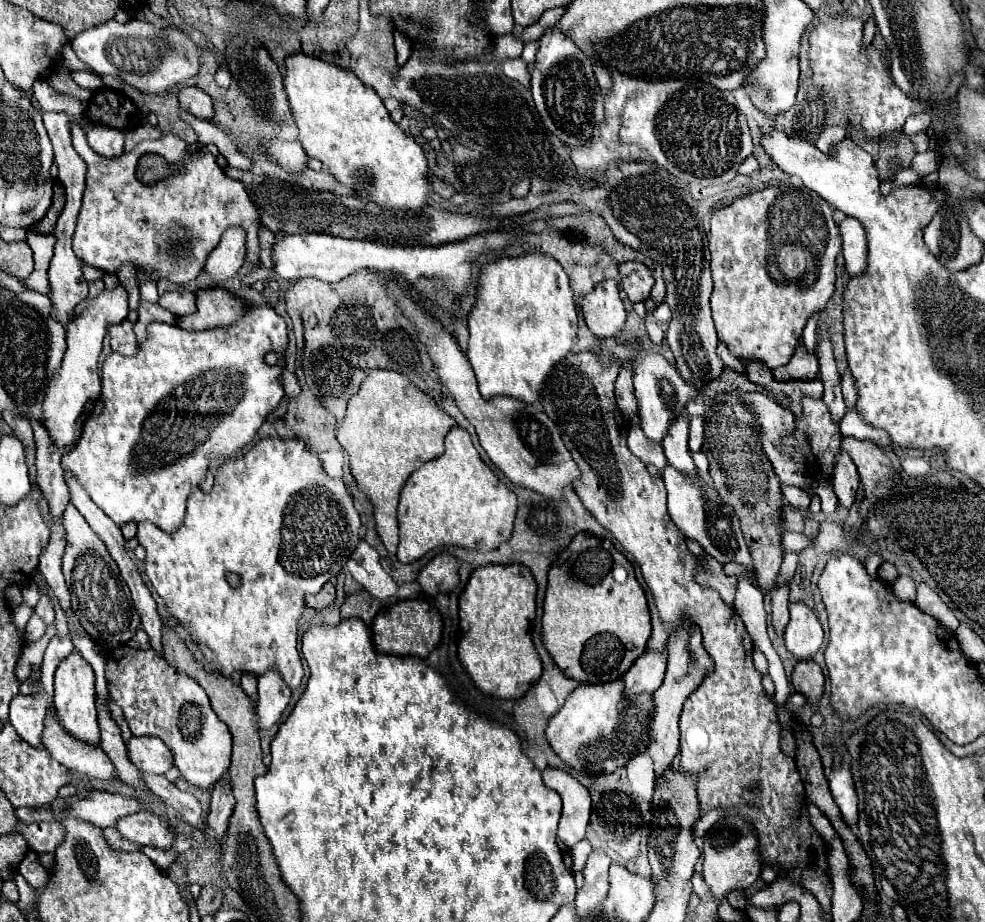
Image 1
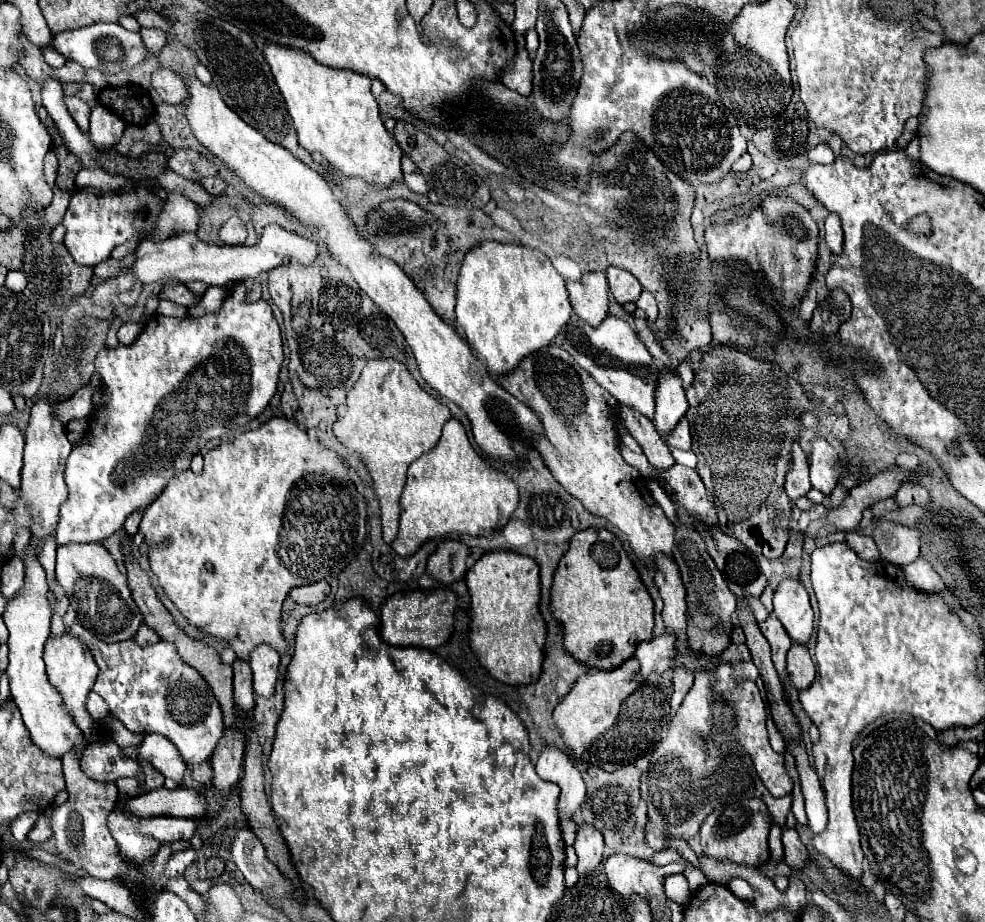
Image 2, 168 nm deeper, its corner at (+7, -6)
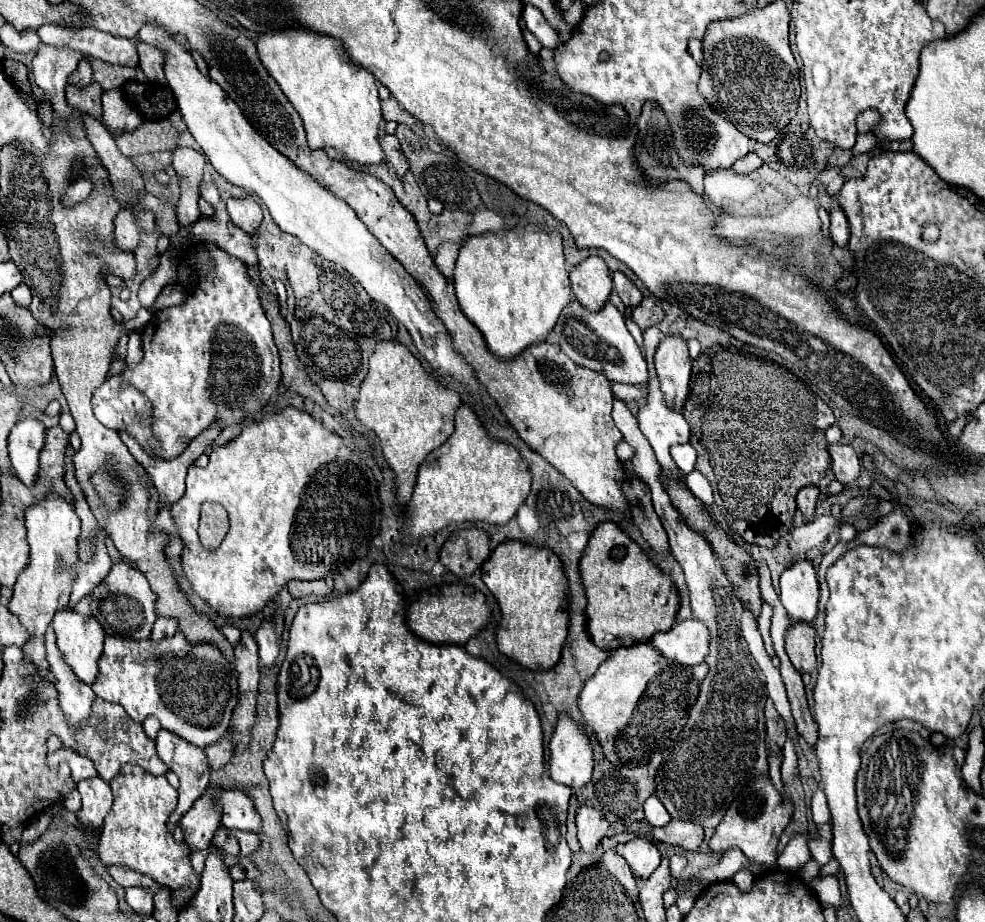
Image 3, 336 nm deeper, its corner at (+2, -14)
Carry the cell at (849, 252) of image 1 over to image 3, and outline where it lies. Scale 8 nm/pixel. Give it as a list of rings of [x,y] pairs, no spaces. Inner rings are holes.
[[[836,208],[830,212],[830,238],[838,246],[844,246],[850,238],[850,226],[842,208]]]

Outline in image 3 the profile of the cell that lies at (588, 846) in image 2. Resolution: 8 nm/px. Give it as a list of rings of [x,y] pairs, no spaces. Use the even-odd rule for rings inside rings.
[[[580,804],[576,810],[576,826],[578,826],[578,840],[584,852],[594,852],[600,840],[608,834],[608,820],[606,816],[596,810],[592,804]]]

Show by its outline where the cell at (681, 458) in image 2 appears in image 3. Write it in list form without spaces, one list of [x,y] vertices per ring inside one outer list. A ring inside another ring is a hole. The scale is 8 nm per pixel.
[[[674,444],[674,446],[670,448],[670,452],[672,452],[674,462],[676,462],[678,468],[682,470],[682,474],[694,470],[694,464],[696,464],[696,450],[694,450],[690,444],[678,444],[678,446]]]

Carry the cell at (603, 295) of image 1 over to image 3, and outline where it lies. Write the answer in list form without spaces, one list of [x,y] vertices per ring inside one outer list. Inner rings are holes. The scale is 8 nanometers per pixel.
[[[590,256],[574,266],[570,282],[576,300],[592,312],[600,310],[612,292],[612,274],[600,256]]]

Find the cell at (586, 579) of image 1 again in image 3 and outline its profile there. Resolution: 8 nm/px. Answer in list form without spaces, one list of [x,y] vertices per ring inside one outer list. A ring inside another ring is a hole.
[[[602,522],[592,532],[580,562],[580,572],[588,596],[588,632],[600,648],[616,650],[625,647],[625,640],[648,641],[656,632],[674,626],[680,608],[676,584],[616,522]]]

